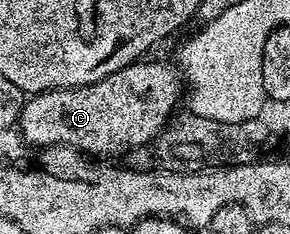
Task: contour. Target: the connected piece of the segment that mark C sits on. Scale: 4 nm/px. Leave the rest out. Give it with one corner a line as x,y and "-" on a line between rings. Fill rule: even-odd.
139,60
133,62
131,66
125,66
120,68
116,72
112,72
104,80
99,82
93,82
87,86
73,86
67,90
46,90
42,94
36,94
27,97
22,104
22,113
18,116
16,123
17,129
22,135
23,142
36,147
44,146
70,146
73,150
80,150
87,156
93,156
99,160
113,159
113,154
119,154
119,156
125,155
127,152
135,150
137,146
143,146
145,142
150,142
153,138
160,133
163,128
166,127
166,123
170,121
172,115
179,109
178,97
183,97
184,94
184,79
180,73
177,65
171,64
169,66
166,62
146,62
147,60

